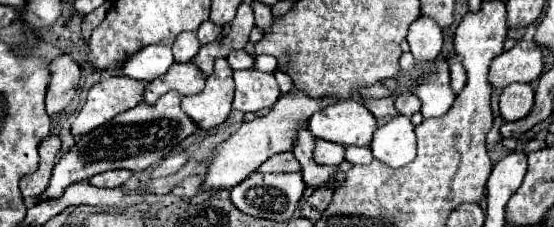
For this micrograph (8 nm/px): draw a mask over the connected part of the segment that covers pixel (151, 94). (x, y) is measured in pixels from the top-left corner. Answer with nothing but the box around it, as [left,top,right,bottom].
[144,63,204,103]

